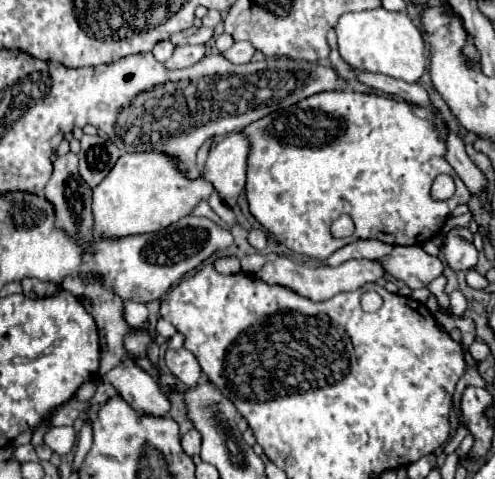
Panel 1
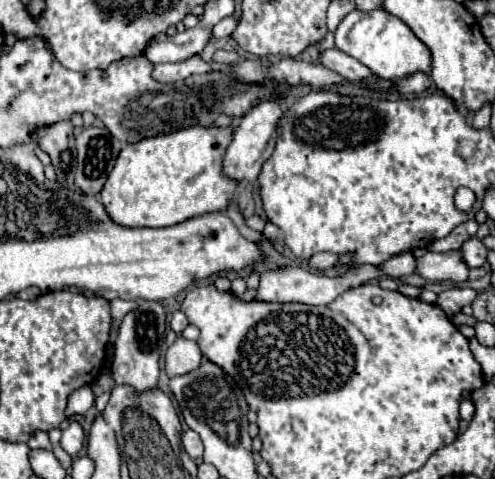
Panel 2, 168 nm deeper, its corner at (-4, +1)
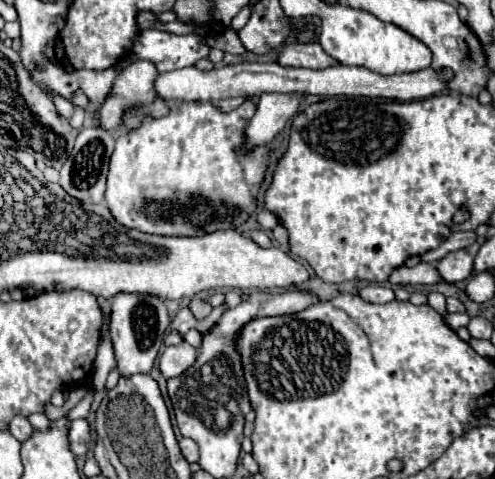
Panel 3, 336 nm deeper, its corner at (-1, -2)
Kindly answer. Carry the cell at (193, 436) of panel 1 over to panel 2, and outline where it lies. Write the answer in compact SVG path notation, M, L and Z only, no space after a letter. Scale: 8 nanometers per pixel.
M186 430L182 434L182 444L184 444L184 450L188 452L190 458L202 456L202 440L200 440L200 436L194 430Z

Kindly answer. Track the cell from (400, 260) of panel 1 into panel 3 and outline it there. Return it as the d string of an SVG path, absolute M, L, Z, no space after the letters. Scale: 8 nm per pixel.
M473 243L461 251L455 251L455 253L449 253L447 257L443 257L439 263L437 263L437 269L443 277L443 281L447 283L459 283L467 277L471 277L473 273L473 257L477 255L479 251L479 243Z

